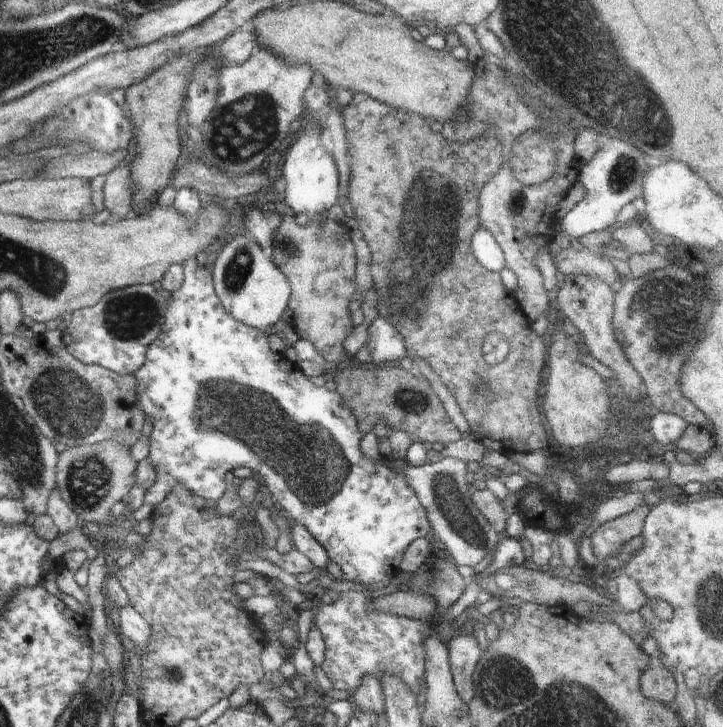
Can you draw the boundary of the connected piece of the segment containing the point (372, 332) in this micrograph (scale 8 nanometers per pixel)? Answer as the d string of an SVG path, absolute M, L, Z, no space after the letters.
M378 317L368 328L369 338L366 347L373 358L373 364L395 364L407 355L404 340L400 332L394 330L393 324L388 324L386 318Z

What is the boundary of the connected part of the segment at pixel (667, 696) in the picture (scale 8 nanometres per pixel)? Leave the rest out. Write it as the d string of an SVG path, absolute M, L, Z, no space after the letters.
M655 662L641 674L640 686L646 698L665 703L667 706L672 706L676 698L674 674Z

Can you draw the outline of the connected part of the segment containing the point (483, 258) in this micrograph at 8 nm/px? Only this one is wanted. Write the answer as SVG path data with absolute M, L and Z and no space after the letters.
M482 226L478 228L476 236L472 236L472 254L474 254L476 262L486 270L499 273L505 266L505 258L500 244Z

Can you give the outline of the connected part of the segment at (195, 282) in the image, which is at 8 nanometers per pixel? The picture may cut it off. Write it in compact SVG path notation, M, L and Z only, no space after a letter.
M190 258L182 264L184 271L183 286L180 290L172 292L166 299L166 314L164 314L164 326L160 336L150 344L145 354L145 363L142 368L133 374L136 379L136 398L140 410L152 421L152 432L149 436L150 450L147 456L150 466L155 470L156 480L145 492L144 502L151 507L164 502L164 498L176 488L176 484L182 484L184 488L195 492L196 496L217 502L224 496L226 490L224 476L227 472L238 467L248 467L254 473L263 476L268 495L277 502L281 513L296 523L302 524L322 548L328 553L329 559L334 560L342 569L343 580L360 582L372 586L373 589L386 588L390 580L400 572L400 564L408 545L417 538L431 537L431 526L426 509L420 504L414 490L406 484L404 474L398 472L396 464L392 464L391 457L383 458L382 462L372 460L360 450L360 442L363 434L357 424L357 418L353 412L344 406L342 398L336 391L328 391L326 387L316 386L312 383L295 363L286 359L281 353L274 352L268 341L268 334L254 327L248 326L238 320L234 320L221 304L213 284L212 272L206 264L200 264L197 258Z

